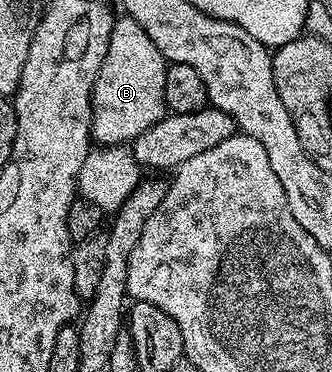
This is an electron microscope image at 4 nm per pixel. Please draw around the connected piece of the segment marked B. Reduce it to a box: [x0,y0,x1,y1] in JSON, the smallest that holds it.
[91,18,169,145]

